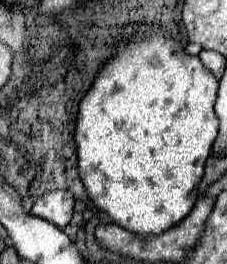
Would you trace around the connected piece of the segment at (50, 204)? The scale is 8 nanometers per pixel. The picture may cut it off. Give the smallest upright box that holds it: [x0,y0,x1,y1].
[31,190,75,230]

